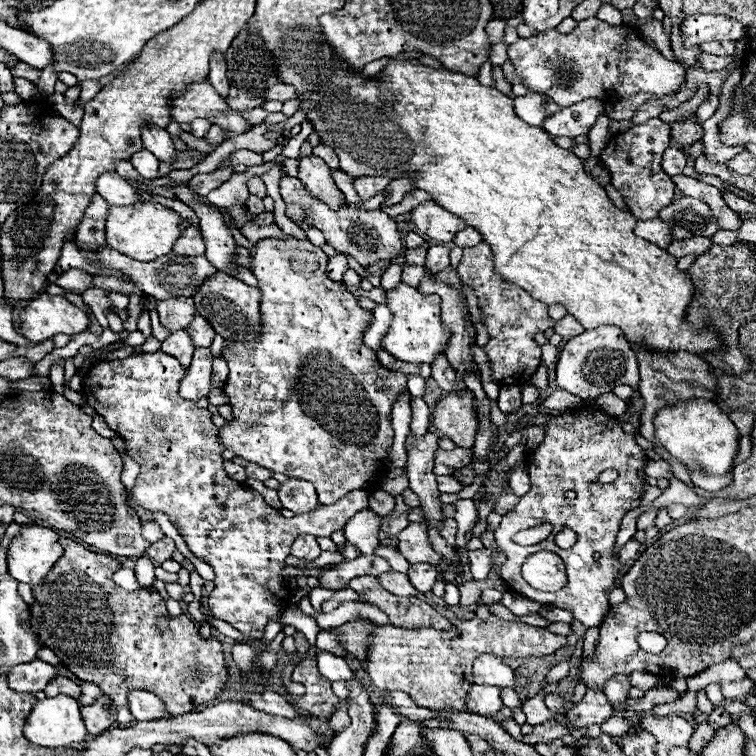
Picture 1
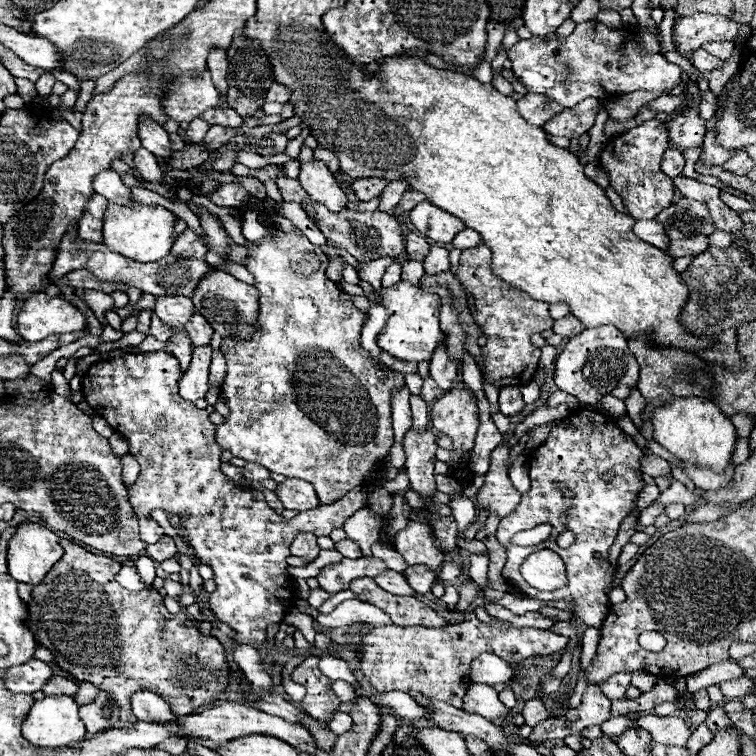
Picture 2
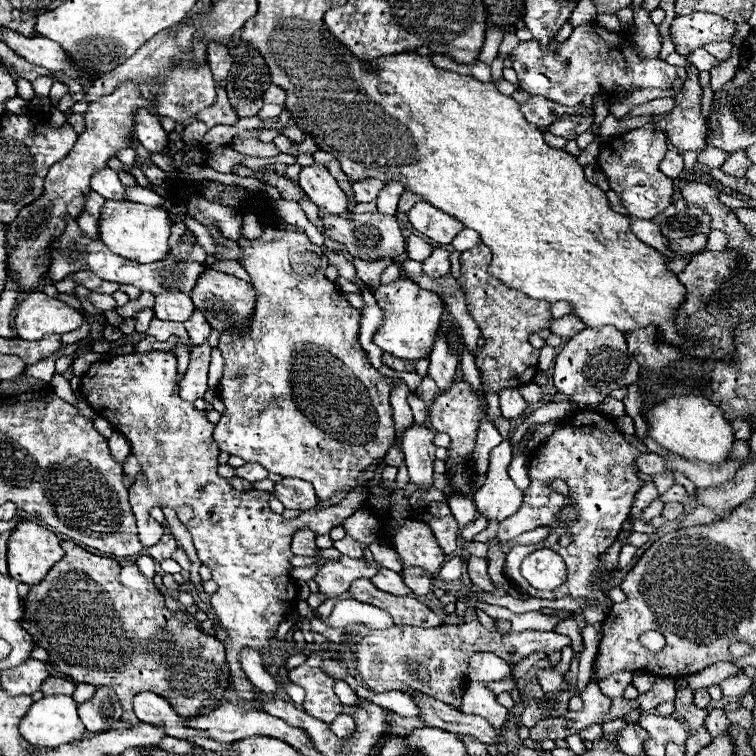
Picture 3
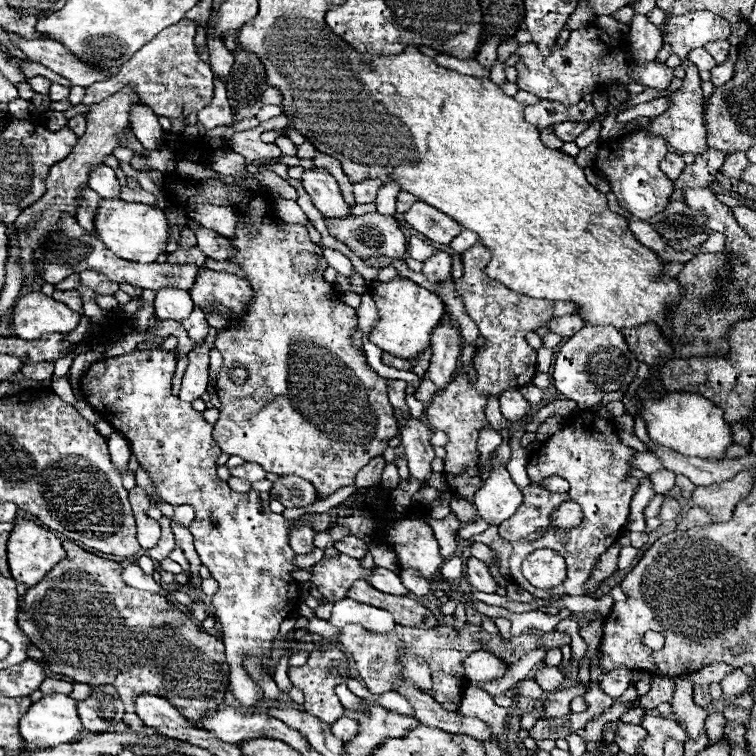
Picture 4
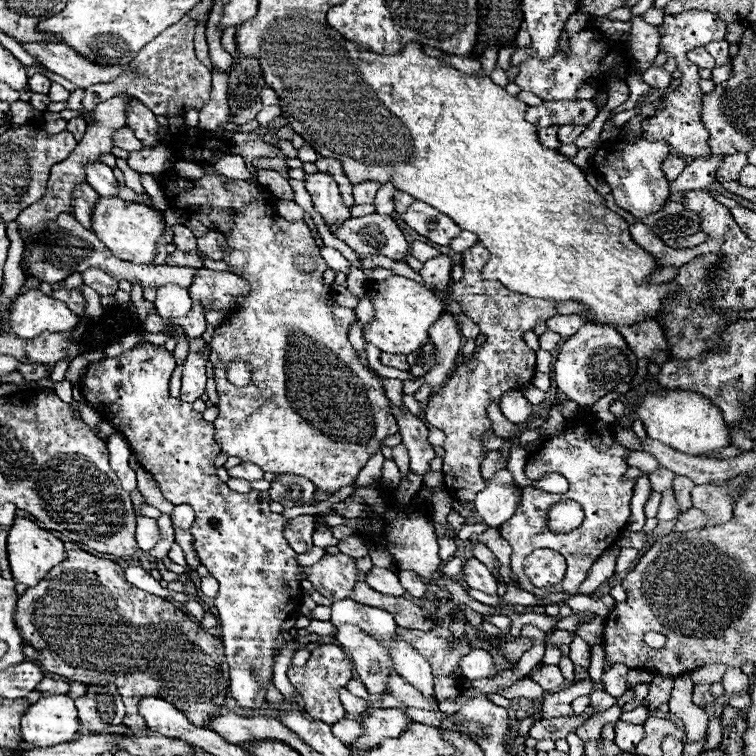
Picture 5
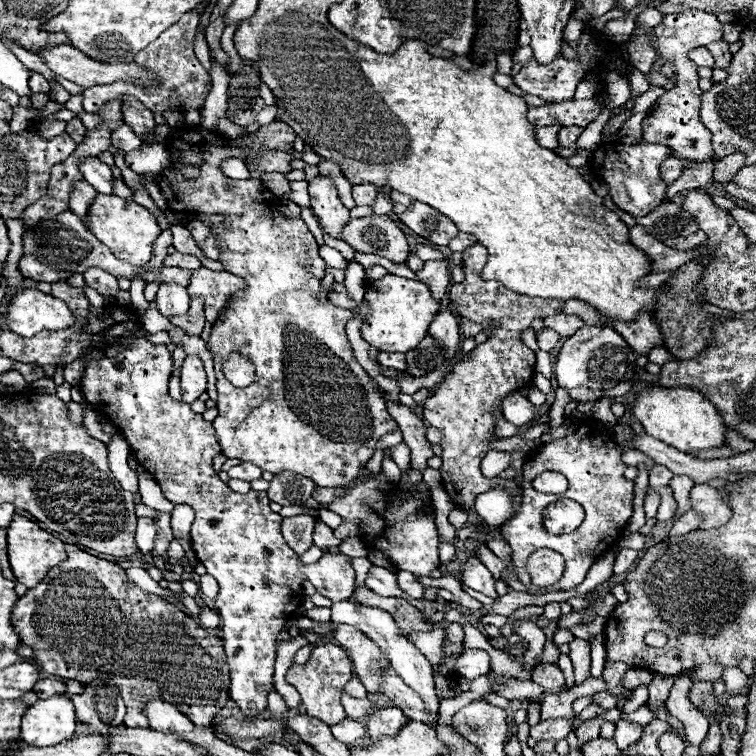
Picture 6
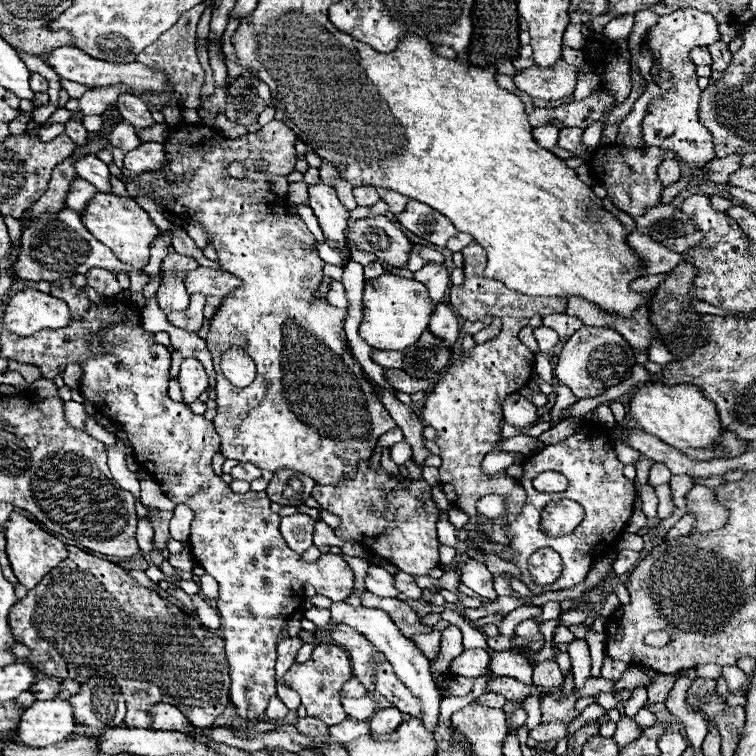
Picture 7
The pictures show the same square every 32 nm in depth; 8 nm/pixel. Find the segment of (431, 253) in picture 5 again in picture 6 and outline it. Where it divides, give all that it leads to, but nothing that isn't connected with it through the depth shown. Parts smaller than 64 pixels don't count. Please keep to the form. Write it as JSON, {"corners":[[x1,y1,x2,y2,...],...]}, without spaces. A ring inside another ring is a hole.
{"corners":[[416,244,416,256,420,258,420,260,438,260,438,258,442,258,442,252,438,252,438,250,434,250,434,248,430,248,430,246,426,246,426,244]]}

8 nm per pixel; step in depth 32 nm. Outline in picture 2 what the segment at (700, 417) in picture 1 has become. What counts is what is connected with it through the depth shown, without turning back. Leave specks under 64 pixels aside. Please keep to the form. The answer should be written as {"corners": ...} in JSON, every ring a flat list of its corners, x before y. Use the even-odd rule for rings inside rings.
{"corners":[[680,398,678,402,668,402,666,406,654,410,654,440,672,452,678,460,690,466,706,466,712,472,724,472,730,464,732,452,736,448,736,428,722,410,708,398]]}

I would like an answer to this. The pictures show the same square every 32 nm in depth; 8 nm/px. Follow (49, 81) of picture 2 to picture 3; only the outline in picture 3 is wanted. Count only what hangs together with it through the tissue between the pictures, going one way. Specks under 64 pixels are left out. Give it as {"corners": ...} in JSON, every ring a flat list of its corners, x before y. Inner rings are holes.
{"corners":[[42,76,42,78,36,78,32,84,34,84,36,94,48,96,48,94,50,94,50,88,52,88,52,84,54,84,54,80,50,80,50,76]]}

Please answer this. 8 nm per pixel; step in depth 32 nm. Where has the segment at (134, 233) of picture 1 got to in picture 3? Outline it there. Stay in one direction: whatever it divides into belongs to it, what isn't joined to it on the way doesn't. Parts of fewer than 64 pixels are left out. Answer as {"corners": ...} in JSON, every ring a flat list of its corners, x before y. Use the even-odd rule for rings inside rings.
{"corners":[[106,202,100,216,102,242,124,258,150,264,168,256,168,238,172,232,172,218,160,206,144,206,138,202]]}

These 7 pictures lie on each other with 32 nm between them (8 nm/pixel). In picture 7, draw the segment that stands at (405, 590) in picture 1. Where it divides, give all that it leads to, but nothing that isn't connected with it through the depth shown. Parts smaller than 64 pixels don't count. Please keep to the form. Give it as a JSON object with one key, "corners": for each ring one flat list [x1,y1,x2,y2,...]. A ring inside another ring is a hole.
{"corners":[[370,566,364,582,366,582,366,590,370,590,376,596,384,596,384,598,400,596,400,592,394,588,394,576,380,566]]}

